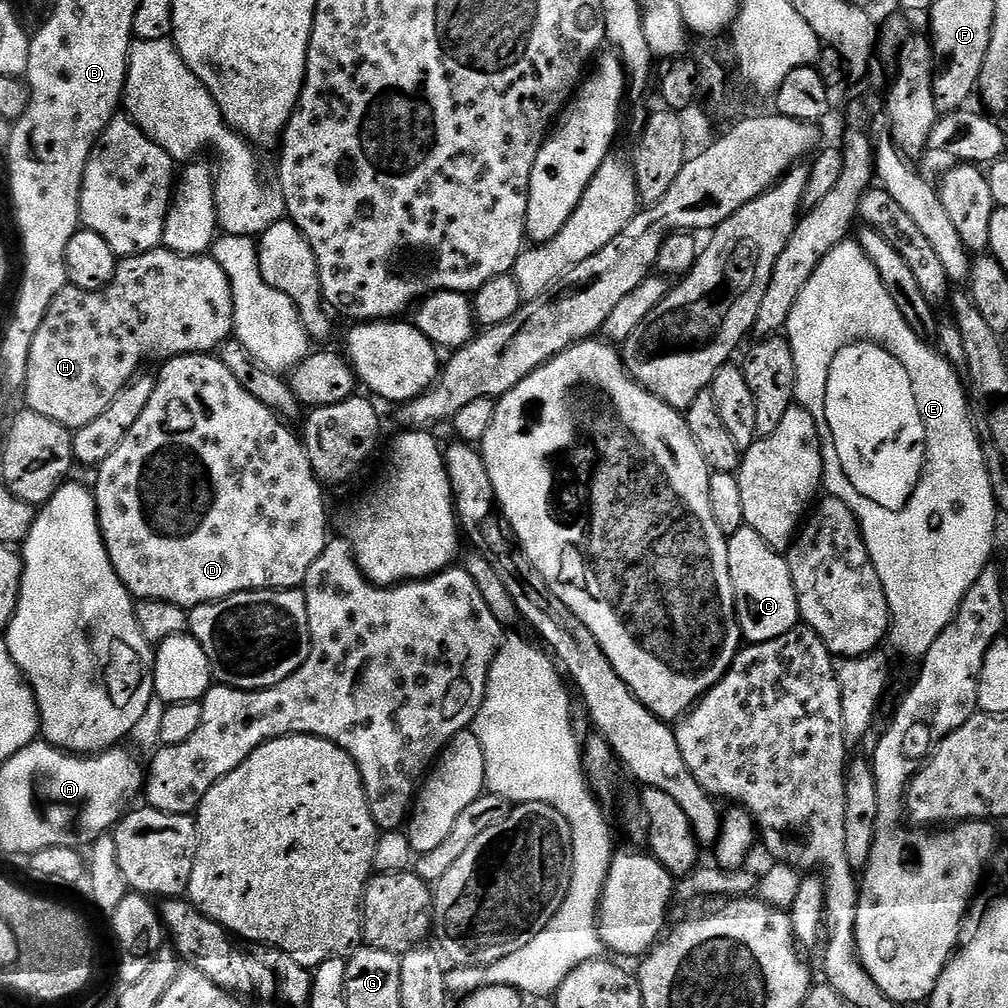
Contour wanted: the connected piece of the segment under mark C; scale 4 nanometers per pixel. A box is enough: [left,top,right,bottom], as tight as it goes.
[727,526,801,644]

